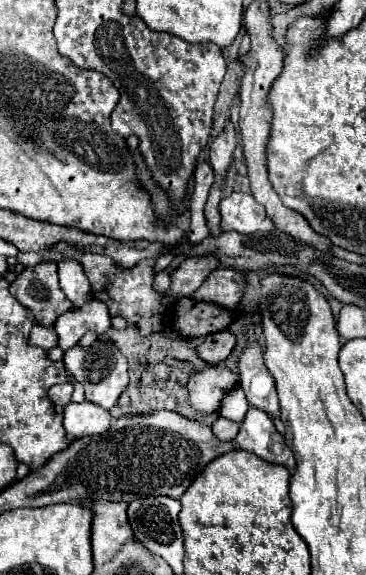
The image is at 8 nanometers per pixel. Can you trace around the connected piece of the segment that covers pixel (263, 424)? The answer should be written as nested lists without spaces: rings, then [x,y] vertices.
[[[249,408],[245,414],[245,420],[241,424],[241,430],[235,438],[235,444],[247,452],[257,454],[259,458],[273,462],[273,464],[283,464],[287,468],[295,468],[293,452],[287,446],[283,448],[281,454],[273,454],[271,446],[275,442],[283,442],[283,438],[275,430],[271,418],[259,408]]]

